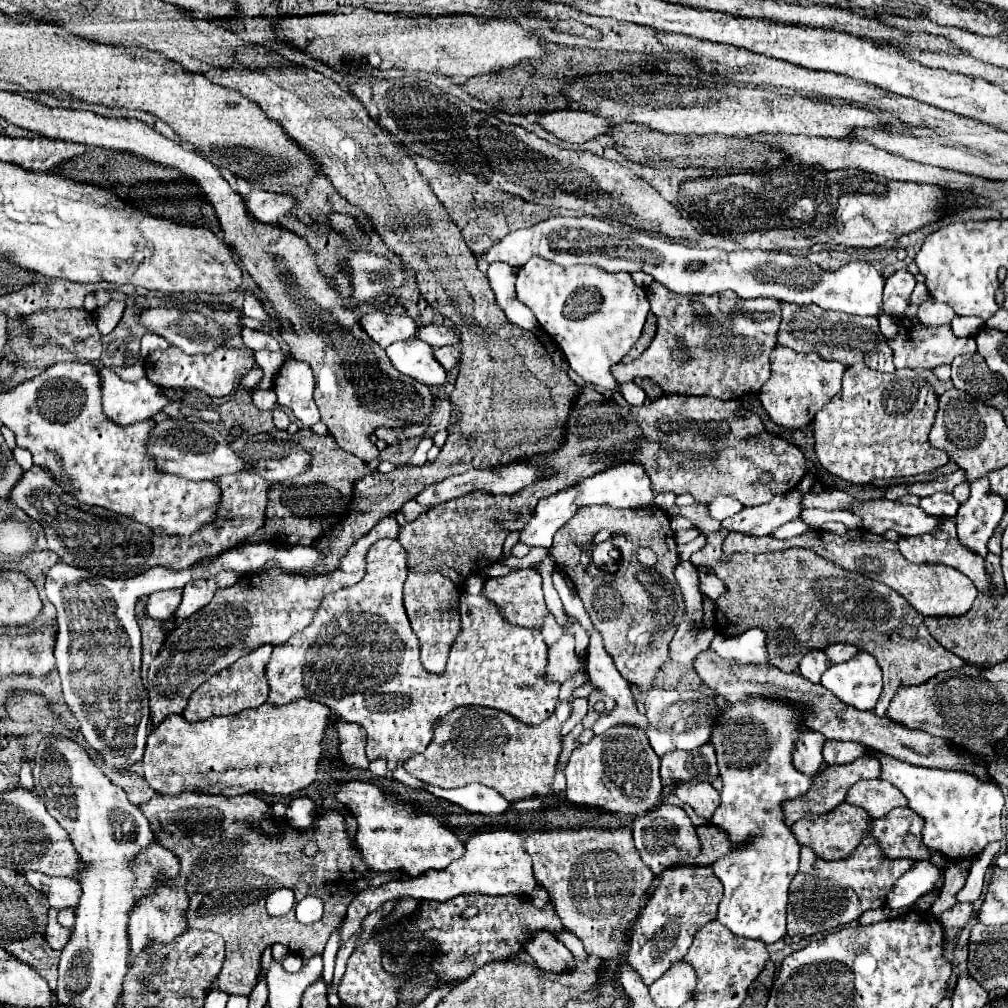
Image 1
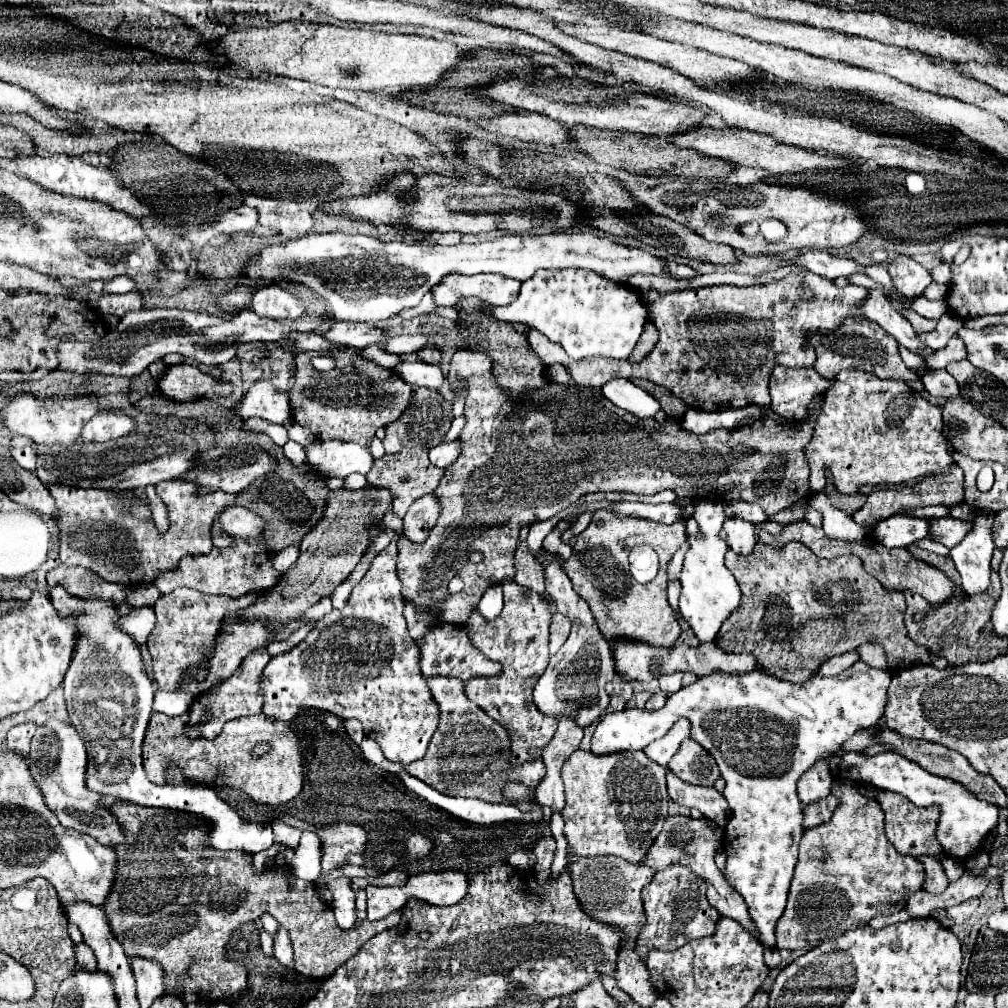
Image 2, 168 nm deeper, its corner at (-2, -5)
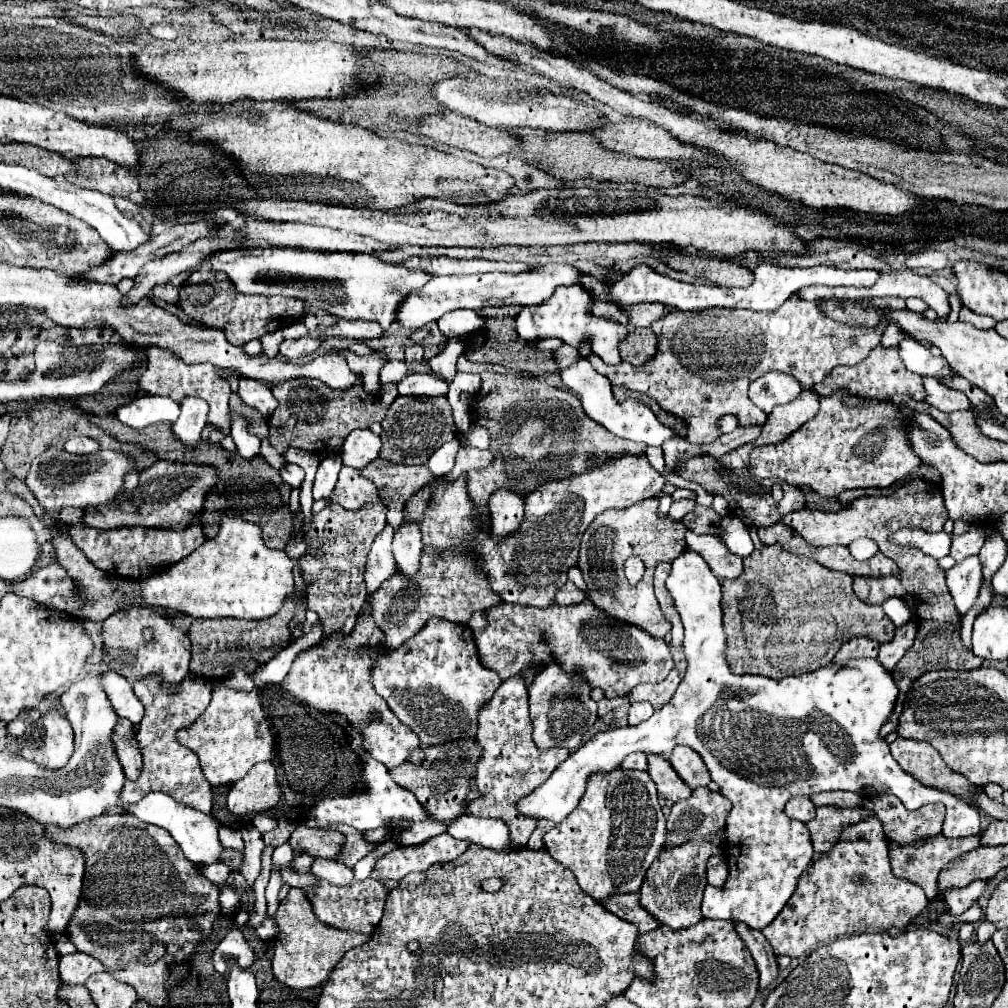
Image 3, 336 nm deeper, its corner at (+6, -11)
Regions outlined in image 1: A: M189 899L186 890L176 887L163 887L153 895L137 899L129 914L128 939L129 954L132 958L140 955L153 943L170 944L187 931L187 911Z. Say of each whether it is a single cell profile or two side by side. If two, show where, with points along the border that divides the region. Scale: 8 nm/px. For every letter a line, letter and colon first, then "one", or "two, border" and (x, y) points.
A: one

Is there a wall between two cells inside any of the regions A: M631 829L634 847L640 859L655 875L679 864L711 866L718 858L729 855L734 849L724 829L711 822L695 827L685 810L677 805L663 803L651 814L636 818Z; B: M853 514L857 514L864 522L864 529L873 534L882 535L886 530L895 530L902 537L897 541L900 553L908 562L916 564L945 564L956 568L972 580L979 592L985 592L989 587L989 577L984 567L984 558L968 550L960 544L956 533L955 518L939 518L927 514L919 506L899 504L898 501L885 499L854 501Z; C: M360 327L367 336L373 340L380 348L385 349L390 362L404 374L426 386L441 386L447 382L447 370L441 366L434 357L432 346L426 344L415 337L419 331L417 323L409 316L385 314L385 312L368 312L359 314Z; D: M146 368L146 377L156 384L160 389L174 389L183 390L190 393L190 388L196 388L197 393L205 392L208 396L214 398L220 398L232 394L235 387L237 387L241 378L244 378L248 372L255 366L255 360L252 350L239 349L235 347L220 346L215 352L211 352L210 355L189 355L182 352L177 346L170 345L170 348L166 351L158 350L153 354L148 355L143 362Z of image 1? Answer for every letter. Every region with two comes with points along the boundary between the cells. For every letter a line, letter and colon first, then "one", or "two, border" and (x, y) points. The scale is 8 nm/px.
A: two, border (697, 827), (696, 835), (700, 844), (700, 851), (697, 856), (691, 857), (686, 863)
B: two, border (943, 519), (940, 526), (933, 531), (920, 535), (904, 535), (902, 537)
C: two, border (415, 337), (390, 343), (384, 348)
D: one

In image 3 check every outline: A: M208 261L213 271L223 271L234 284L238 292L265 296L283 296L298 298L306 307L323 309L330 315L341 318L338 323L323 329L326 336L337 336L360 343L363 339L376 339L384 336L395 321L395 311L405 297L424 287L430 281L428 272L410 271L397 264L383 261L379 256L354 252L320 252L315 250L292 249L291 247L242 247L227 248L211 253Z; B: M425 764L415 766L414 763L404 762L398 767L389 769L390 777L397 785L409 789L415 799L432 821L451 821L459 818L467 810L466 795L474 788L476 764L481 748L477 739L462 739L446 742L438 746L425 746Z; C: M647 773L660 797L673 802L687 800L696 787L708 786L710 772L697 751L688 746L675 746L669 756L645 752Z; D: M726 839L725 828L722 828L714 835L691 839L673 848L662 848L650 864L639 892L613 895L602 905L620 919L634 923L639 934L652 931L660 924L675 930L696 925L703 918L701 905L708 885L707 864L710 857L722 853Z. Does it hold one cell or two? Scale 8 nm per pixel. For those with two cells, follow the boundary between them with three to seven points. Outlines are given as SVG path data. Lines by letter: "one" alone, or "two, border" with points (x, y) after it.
A: two, border (341, 319), (371, 320), (377, 322), (387, 331)
B: one
C: two, border (667, 757), (675, 772), (692, 789)
D: two, border (639, 892), (638, 901), (660, 923)

